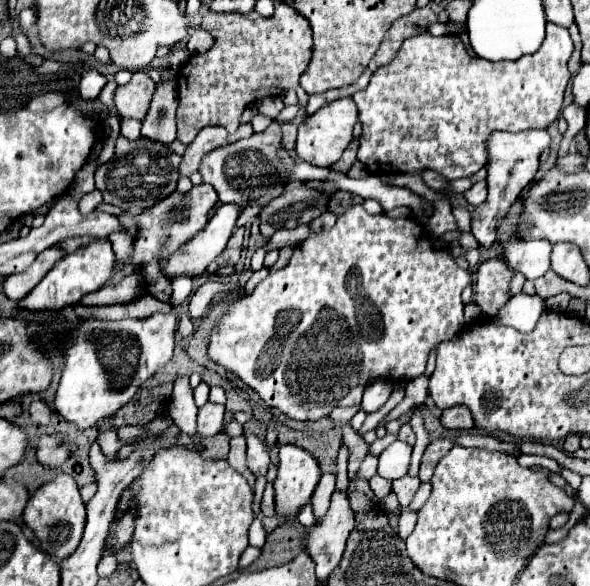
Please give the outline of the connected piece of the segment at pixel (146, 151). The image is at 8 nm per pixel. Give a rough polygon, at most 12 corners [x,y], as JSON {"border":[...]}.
{"border":[[145,136],[101,164],[95,188],[149,208],[177,188],[177,154]]}

